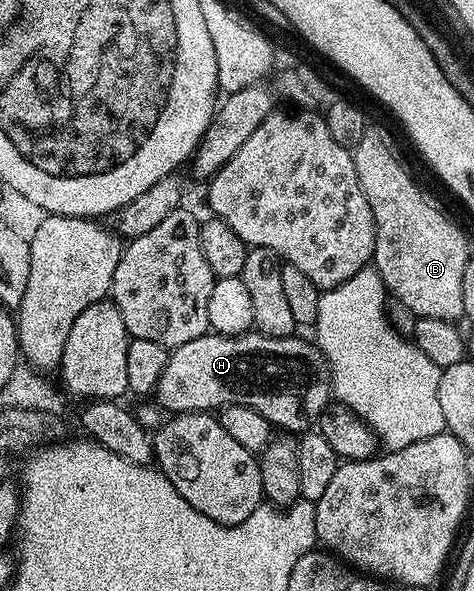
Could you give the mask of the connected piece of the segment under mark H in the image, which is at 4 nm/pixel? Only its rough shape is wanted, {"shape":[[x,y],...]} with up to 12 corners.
{"shape":[[209,332],[154,391],[169,415],[249,406],[307,431],[333,397],[300,336]]}

